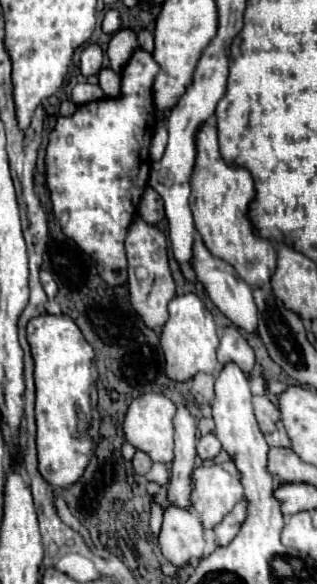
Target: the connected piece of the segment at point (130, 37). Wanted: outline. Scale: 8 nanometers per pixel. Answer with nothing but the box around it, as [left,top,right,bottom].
[107,29,139,73]

